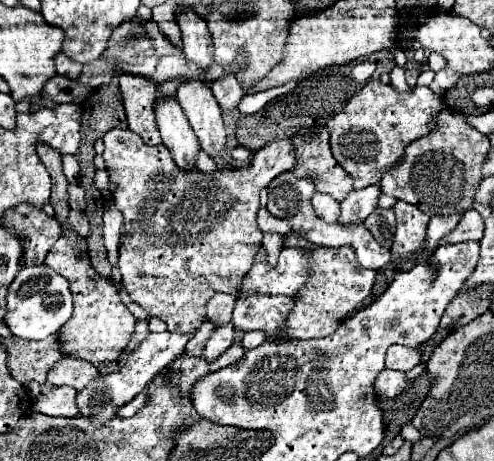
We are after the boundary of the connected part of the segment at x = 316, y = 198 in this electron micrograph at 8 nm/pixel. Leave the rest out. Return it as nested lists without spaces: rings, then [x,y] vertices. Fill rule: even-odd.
[[[314,193],[312,195],[312,207],[314,213],[324,221],[324,223],[336,223],[338,213],[340,213],[340,203],[326,193]]]

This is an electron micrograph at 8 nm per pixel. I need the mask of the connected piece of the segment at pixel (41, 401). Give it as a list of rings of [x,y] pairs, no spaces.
[[[52,387],[34,399],[32,409],[50,417],[76,417],[76,389],[72,387]]]

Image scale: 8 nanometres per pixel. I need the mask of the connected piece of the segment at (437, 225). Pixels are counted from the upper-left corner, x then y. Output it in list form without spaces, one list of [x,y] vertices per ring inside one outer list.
[[[462,213],[446,215],[446,217],[442,217],[442,215],[432,217],[432,219],[430,219],[430,225],[428,225],[428,243],[426,243],[428,251],[434,251],[434,249],[438,247],[438,241],[440,241],[448,231],[452,231],[452,229],[458,225],[460,219],[462,219]]]

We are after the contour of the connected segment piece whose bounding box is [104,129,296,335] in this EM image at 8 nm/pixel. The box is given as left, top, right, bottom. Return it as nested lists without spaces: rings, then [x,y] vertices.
[[[110,129],[104,135],[104,145],[104,161],[110,173],[110,191],[112,197],[116,193],[116,209],[124,215],[118,261],[124,291],[142,309],[162,319],[170,333],[194,335],[206,321],[206,303],[216,293],[236,295],[236,291],[240,291],[244,273],[250,271],[264,239],[264,233],[256,223],[260,189],[270,185],[270,181],[280,173],[290,171],[290,167],[296,163],[294,145],[290,139],[272,141],[254,153],[252,167],[234,171],[216,169],[214,173],[204,173],[200,169],[180,171],[164,145],[150,147],[140,139],[140,135],[128,129]]]

